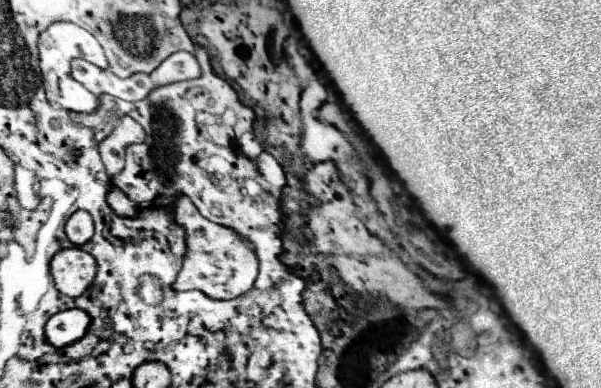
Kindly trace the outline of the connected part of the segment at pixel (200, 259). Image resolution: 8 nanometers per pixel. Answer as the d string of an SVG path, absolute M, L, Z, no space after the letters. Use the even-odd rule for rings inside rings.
M159 195L153 203L155 207L165 207L171 211L173 219L177 225L185 227L185 259L183 259L183 269L179 271L179 277L175 281L177 291L187 291L187 289L199 289L211 299L235 299L243 293L247 293L255 279L257 279L257 257L243 237L239 237L233 229L221 227L205 219L197 207L191 203L187 195L177 195L177 197L167 197Z

